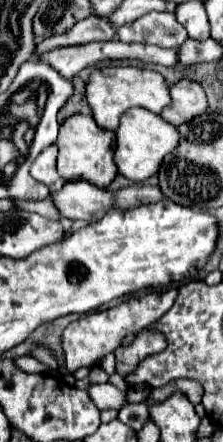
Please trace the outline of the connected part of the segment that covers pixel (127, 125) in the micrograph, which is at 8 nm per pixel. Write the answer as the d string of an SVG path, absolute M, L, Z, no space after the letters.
M130 108L126 116L122 116L120 120L116 136L118 144L116 144L114 162L118 166L118 172L128 180L132 180L134 184L142 184L148 178L156 176L158 168L162 166L162 160L170 152L174 152L174 148L178 148L178 130L146 108Z

